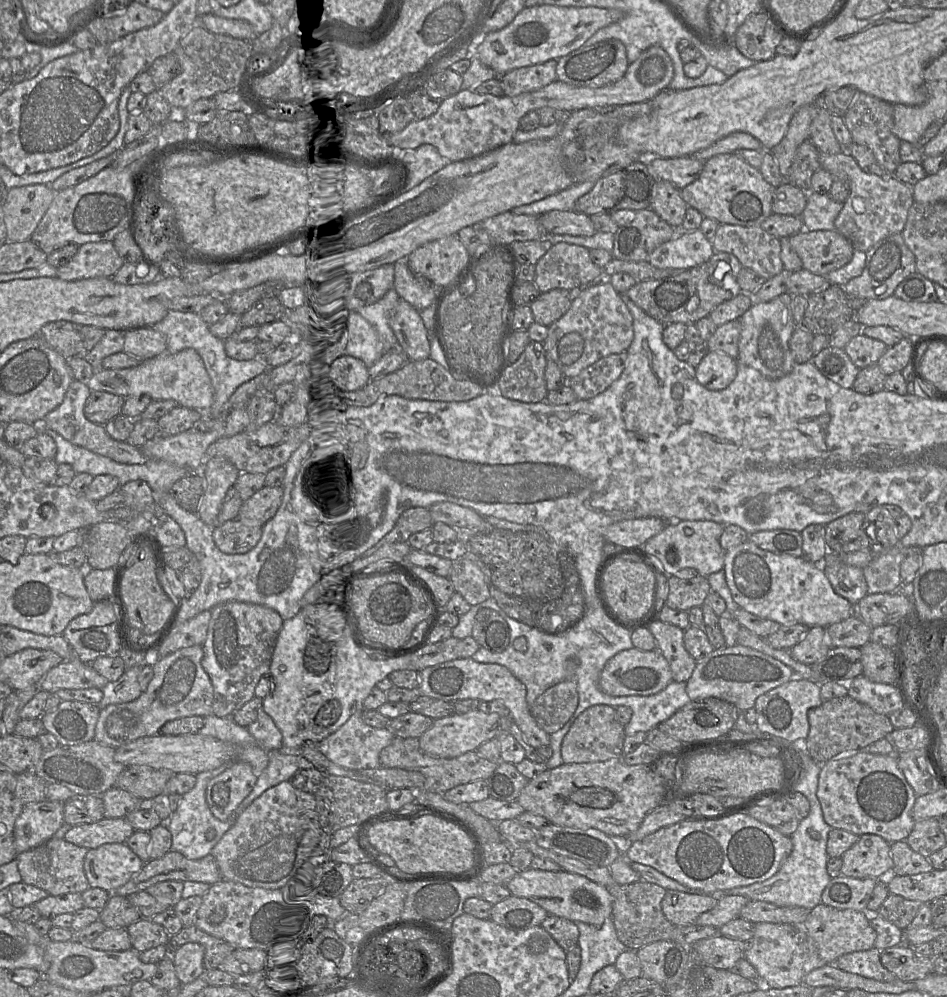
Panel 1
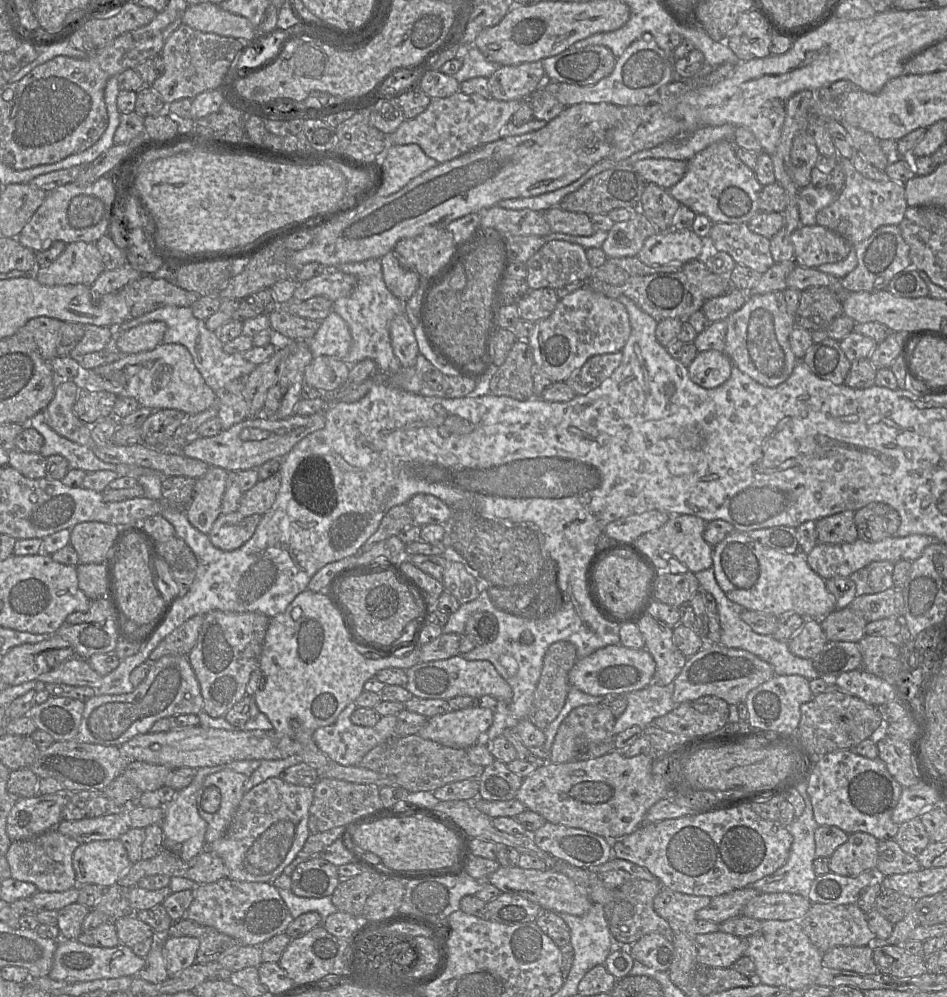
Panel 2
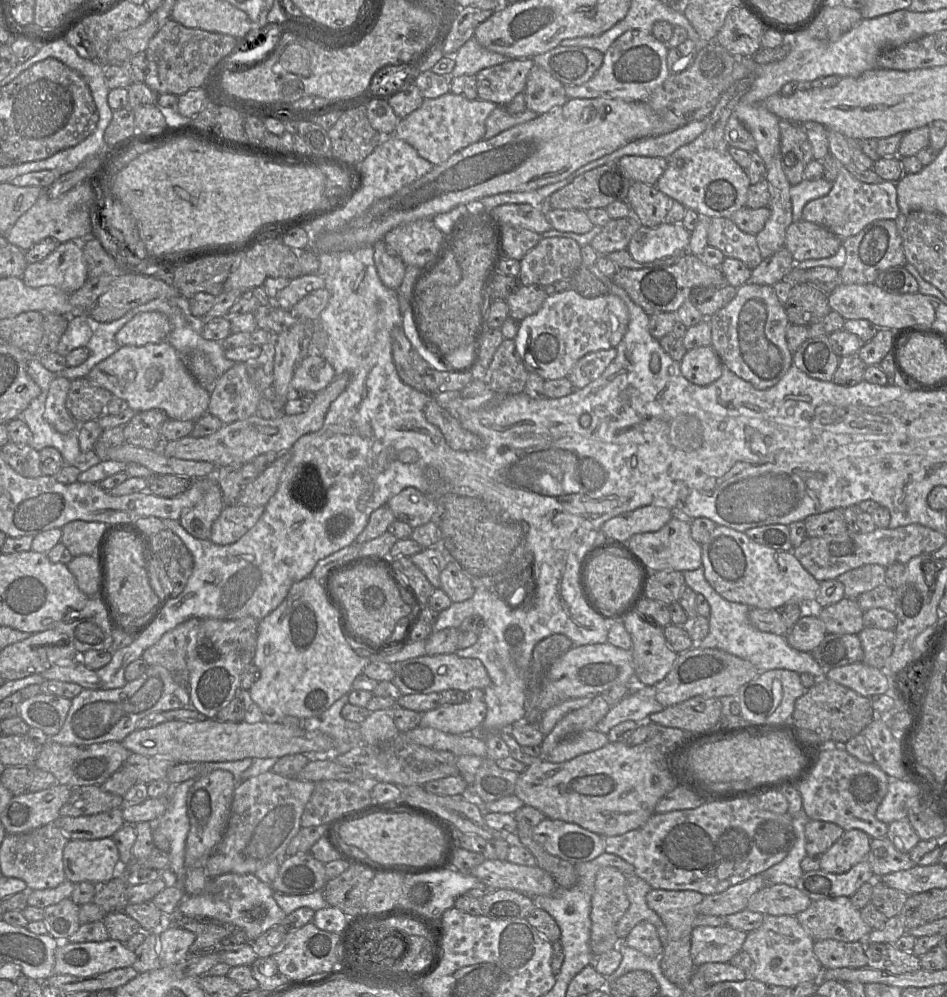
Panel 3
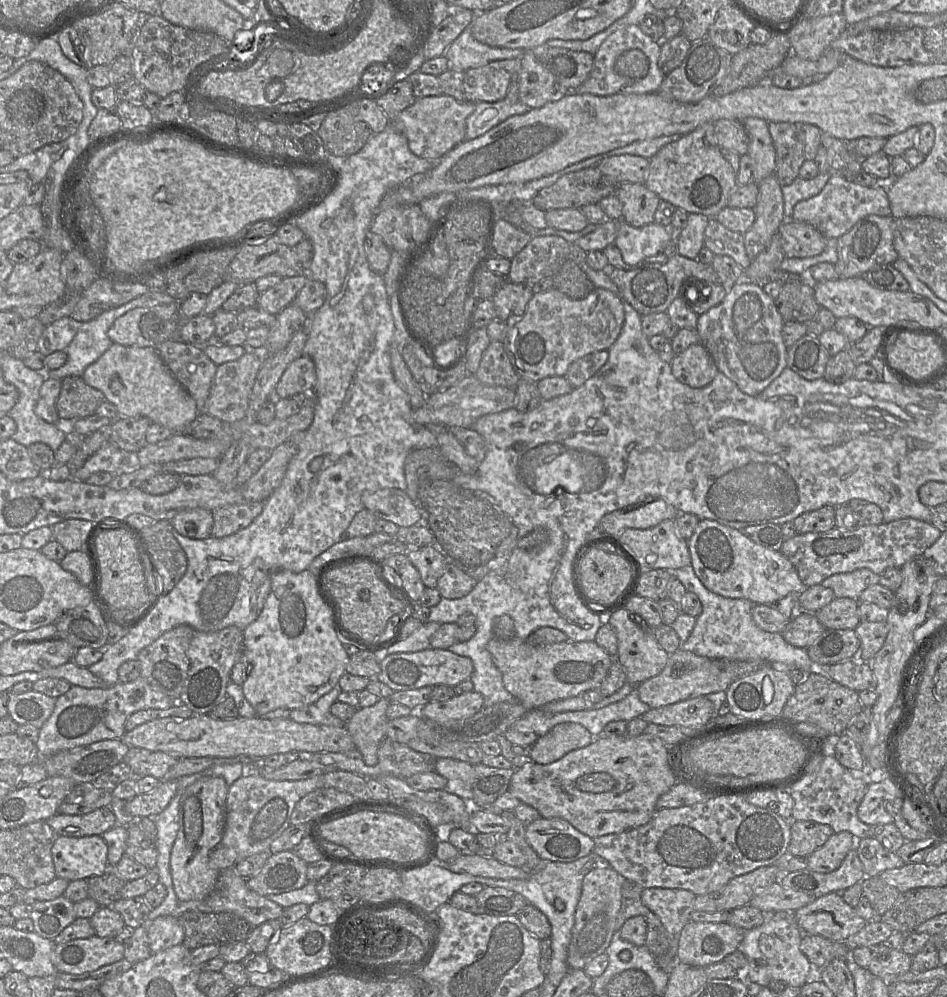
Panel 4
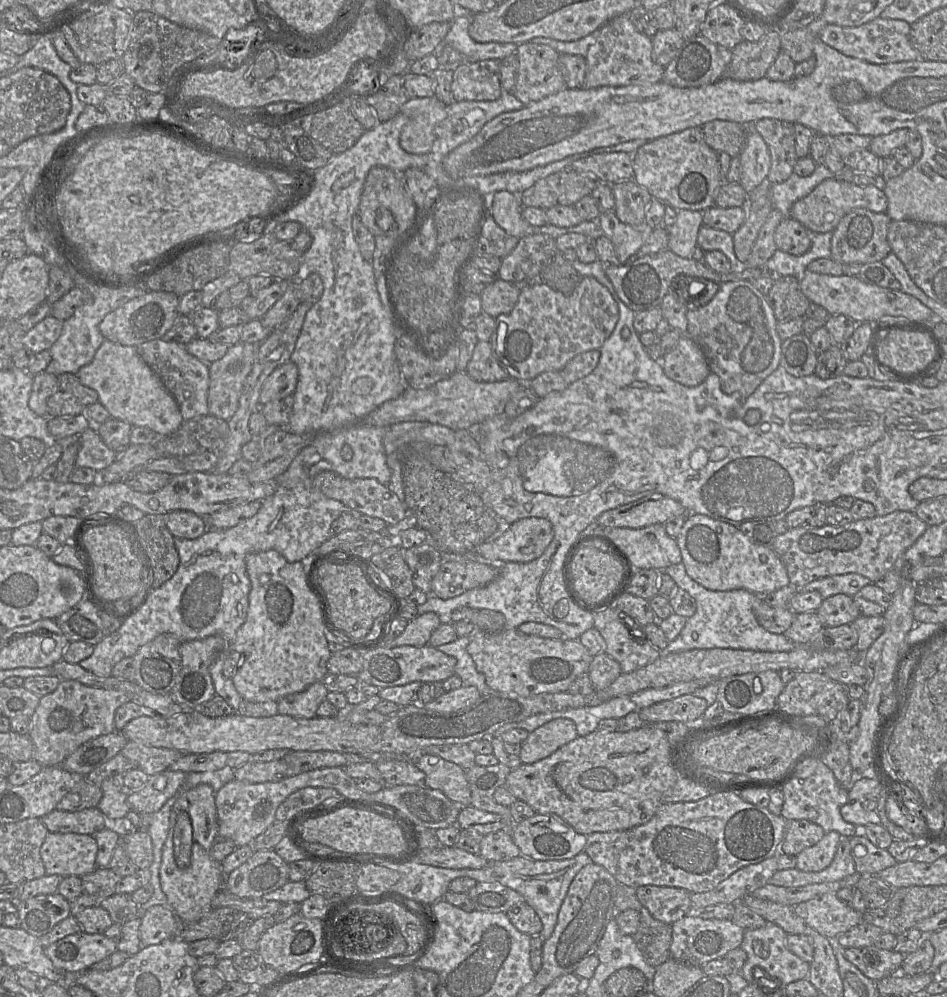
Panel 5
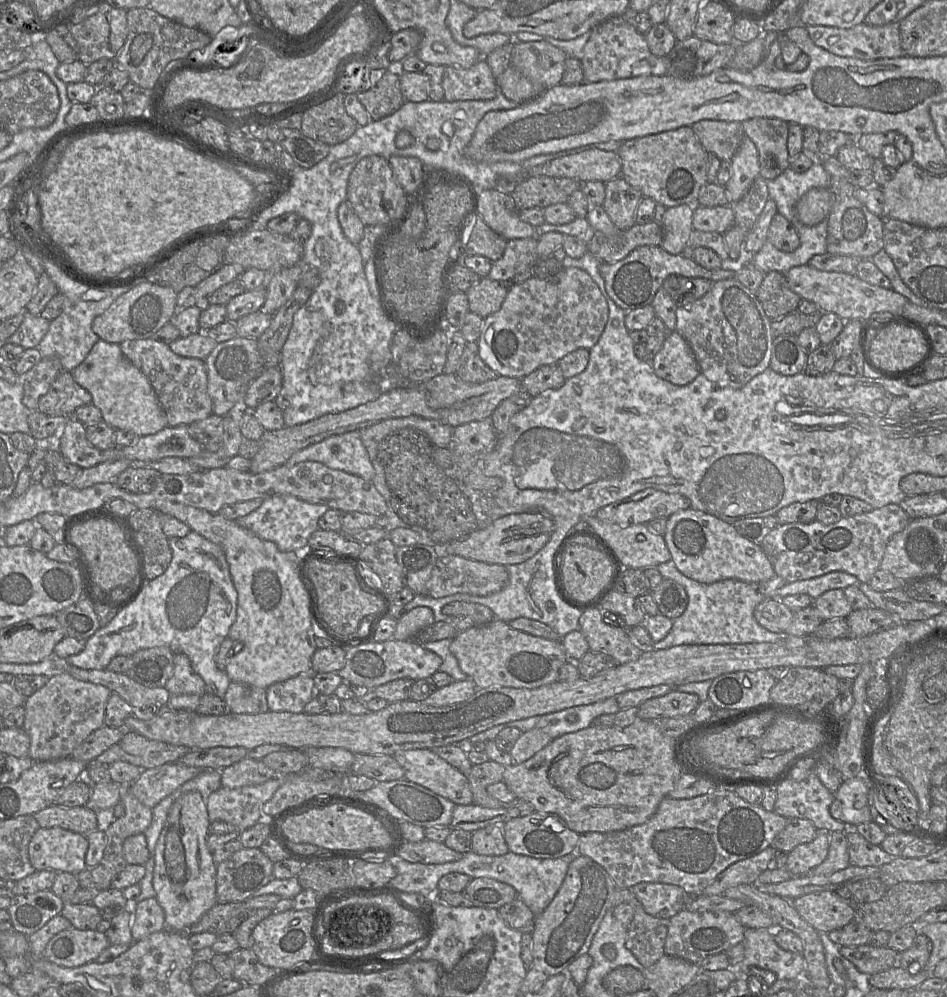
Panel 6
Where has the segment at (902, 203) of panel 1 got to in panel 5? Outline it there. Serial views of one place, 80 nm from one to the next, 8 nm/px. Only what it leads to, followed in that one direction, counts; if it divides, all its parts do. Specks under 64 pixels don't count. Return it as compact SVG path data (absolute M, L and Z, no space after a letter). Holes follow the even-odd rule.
M831 178L821 182L805 197L797 200L791 208L790 216L807 230L824 233L833 232L840 220L854 209L864 208L876 213L886 213L887 206L888 200L883 185L858 186L852 182Z

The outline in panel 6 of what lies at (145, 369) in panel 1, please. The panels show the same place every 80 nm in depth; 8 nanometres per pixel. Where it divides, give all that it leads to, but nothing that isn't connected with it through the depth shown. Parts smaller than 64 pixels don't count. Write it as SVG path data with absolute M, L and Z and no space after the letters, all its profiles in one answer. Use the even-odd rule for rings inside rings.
M99 340L87 357L70 371L75 381L92 395L92 404L100 409L102 420L111 427L132 431L140 436L155 434L168 426L167 417L149 379L127 359L119 344Z

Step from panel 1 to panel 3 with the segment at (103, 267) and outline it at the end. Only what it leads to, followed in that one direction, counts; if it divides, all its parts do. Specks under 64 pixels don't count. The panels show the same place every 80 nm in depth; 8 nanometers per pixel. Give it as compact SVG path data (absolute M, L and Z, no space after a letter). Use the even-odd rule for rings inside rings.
M82 242L59 243L45 259L28 264L21 276L24 283L33 288L53 286L68 294L81 288L88 279Z

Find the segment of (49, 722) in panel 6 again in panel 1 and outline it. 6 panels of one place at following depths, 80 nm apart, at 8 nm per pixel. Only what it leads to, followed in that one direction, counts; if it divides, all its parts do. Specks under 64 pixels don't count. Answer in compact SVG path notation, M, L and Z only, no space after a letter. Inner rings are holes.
M202 645L182 648L165 657L154 659L153 678L142 694L131 702L100 708L93 740L115 749L138 738L153 736L168 721L188 716L213 715L213 686L203 669Z

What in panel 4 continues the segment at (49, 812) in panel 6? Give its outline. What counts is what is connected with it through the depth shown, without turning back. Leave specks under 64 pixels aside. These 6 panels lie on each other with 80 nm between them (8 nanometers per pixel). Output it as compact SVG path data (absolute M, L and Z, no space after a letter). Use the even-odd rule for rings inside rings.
M109 807L98 808L81 815L58 812L46 822L59 836L69 837L101 836L104 832L118 825L116 817Z

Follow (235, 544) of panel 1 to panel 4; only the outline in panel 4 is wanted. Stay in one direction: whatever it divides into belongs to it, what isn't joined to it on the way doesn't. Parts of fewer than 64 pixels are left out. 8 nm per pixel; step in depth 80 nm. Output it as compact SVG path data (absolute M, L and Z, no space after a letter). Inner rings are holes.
M246 502L219 508L213 512L211 536L223 538L247 528L263 511L264 502Z

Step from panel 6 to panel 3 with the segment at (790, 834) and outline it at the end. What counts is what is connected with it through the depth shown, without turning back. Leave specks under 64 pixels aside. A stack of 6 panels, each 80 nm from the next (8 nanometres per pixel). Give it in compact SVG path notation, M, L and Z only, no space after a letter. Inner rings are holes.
M810 820L805 826L807 856L821 856L843 834L844 830L830 822Z

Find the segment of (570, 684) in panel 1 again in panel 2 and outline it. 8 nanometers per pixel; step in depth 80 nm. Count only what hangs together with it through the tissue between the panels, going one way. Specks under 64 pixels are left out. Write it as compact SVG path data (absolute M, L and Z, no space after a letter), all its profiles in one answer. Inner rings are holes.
M568 641L551 644L543 659L527 719L544 731L563 708L569 689L569 672L577 661L577 650Z

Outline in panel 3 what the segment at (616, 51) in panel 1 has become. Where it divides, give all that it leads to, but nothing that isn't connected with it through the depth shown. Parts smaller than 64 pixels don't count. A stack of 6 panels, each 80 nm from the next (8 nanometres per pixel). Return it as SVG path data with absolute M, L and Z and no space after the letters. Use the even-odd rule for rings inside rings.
M558 46L531 58L534 65L566 85L582 85L590 80L603 62L603 53L583 47Z

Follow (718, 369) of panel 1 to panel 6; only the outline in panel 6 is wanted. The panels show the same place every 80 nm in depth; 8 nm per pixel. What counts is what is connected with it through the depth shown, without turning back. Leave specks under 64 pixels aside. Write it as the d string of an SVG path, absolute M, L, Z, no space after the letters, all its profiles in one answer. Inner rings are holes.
M676 331L667 336L650 363L658 377L674 385L687 385L701 374L689 344Z

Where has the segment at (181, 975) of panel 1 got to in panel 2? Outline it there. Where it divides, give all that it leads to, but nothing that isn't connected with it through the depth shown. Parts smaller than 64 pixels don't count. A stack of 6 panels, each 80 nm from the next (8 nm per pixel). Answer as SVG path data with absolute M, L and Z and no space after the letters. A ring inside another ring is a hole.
M168 937L163 945L166 968L171 975L178 974L196 963L199 940L195 937Z

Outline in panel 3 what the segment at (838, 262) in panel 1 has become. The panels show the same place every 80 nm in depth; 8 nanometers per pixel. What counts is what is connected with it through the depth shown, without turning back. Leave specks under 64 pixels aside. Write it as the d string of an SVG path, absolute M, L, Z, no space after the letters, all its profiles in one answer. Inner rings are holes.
M793 221L786 229L785 248L795 262L828 258L836 254L842 239L826 228L809 222Z

